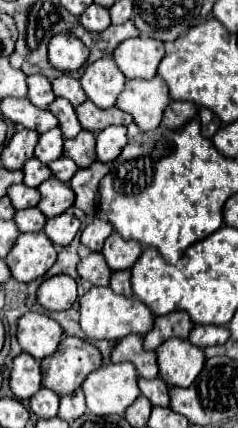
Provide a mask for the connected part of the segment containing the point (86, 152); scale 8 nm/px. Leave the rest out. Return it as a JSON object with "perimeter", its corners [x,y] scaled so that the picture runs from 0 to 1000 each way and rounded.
{"perimeter":[[[340,304],[315,322],[273,327],[265,364],[298,369],[332,393],[382,388],[408,374],[399,369],[399,313]]]}

